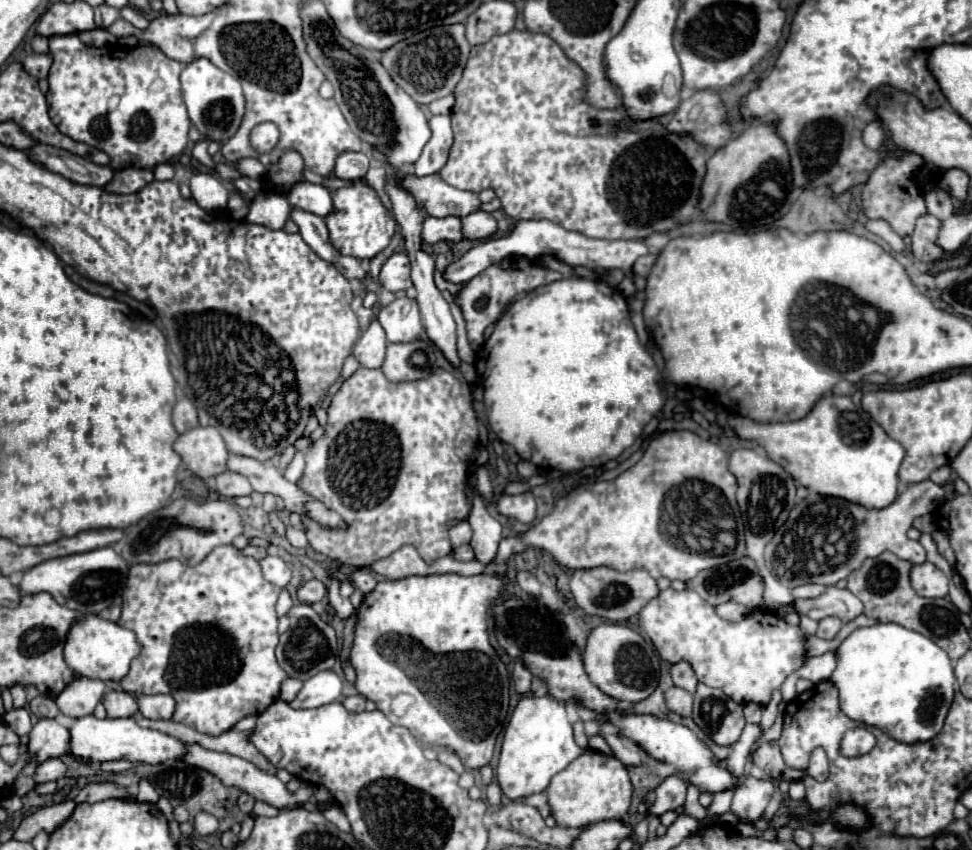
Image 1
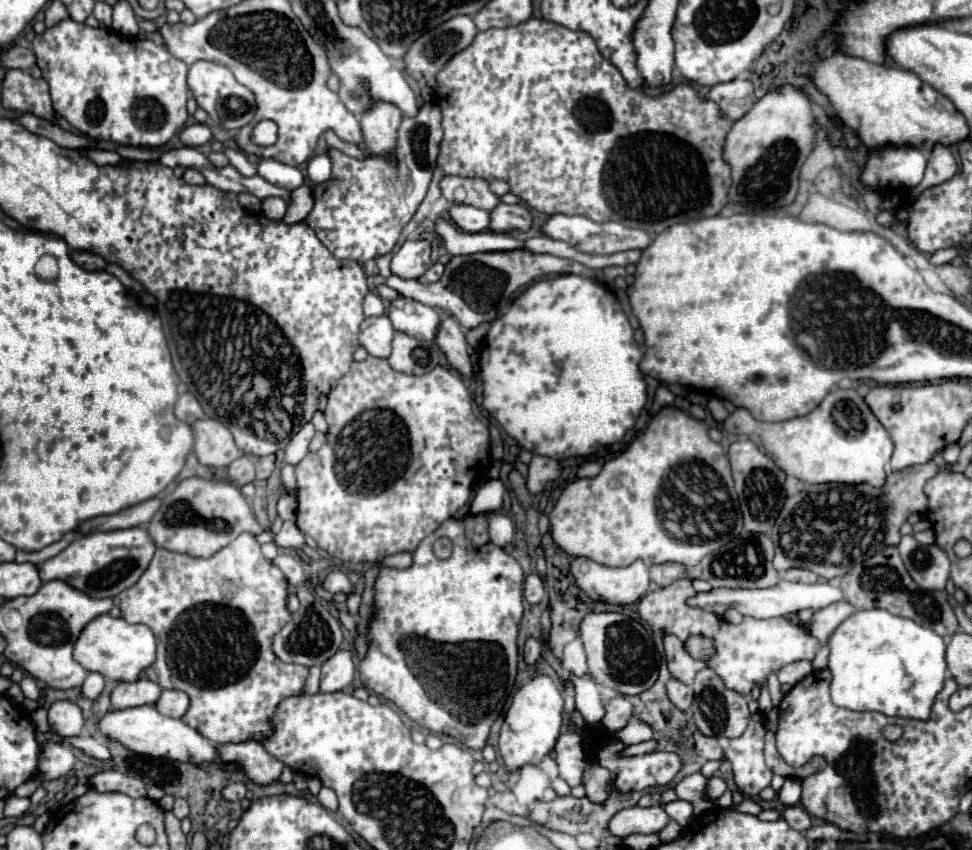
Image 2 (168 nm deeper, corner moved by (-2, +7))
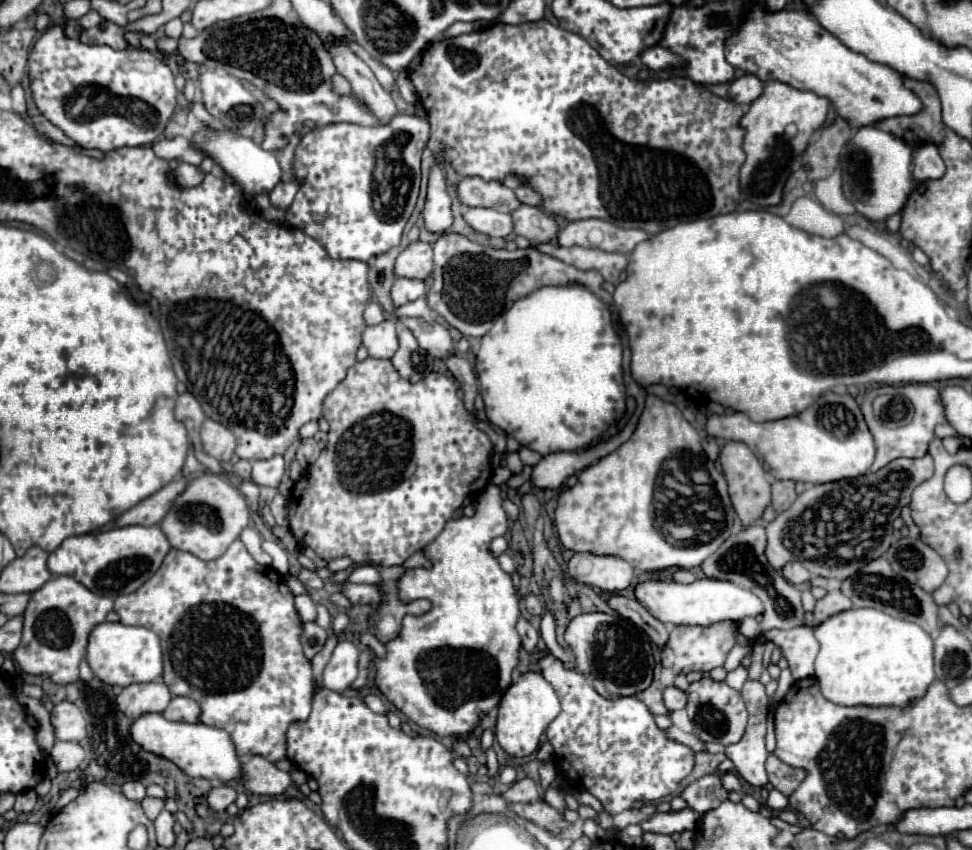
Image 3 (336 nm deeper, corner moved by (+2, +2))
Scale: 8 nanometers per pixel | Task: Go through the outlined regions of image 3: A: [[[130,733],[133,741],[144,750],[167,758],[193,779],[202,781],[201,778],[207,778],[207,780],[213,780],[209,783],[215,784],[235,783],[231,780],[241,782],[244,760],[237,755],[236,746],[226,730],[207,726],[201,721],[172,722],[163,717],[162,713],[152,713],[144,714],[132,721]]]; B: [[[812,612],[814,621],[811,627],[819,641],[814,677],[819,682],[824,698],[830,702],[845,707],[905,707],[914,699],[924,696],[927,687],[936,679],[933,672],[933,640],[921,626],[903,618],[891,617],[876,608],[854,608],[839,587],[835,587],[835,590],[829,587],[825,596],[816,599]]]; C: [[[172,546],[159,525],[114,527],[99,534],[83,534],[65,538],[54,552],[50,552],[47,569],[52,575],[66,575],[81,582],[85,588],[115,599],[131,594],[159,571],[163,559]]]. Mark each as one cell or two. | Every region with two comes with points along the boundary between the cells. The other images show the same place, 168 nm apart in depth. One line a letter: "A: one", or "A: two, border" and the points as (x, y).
A: one
B: two, border (852, 607), (833, 613), (812, 627)
C: one

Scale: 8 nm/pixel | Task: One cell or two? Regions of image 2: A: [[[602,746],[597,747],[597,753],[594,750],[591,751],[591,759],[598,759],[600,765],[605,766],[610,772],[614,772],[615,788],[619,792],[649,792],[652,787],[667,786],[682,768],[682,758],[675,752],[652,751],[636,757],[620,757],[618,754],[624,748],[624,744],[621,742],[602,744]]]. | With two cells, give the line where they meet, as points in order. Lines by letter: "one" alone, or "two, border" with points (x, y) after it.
A: one

